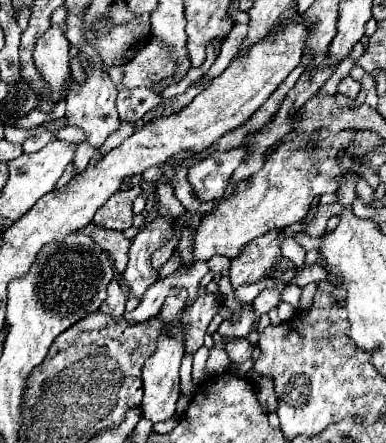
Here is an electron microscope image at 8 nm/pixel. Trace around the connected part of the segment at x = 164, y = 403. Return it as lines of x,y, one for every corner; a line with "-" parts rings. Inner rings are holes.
173,287
165,299
165,305
159,313
159,321
165,325
163,331
157,337
157,347
153,351
153,355
145,361
143,365
143,417
147,417
149,421
157,423
163,419
169,419
175,415
175,403
179,399
179,367
181,367
181,359
185,355
185,347
183,347
183,331
181,331
181,311
187,305
187,291
183,287

